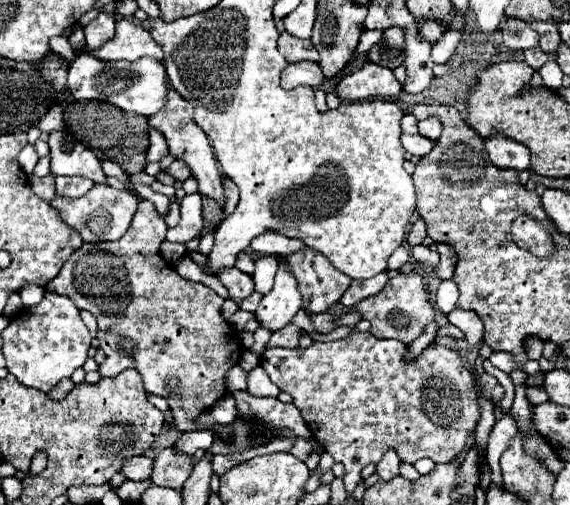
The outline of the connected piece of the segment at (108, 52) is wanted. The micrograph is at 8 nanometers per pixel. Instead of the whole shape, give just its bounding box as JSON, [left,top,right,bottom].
[75,19,163,61]

